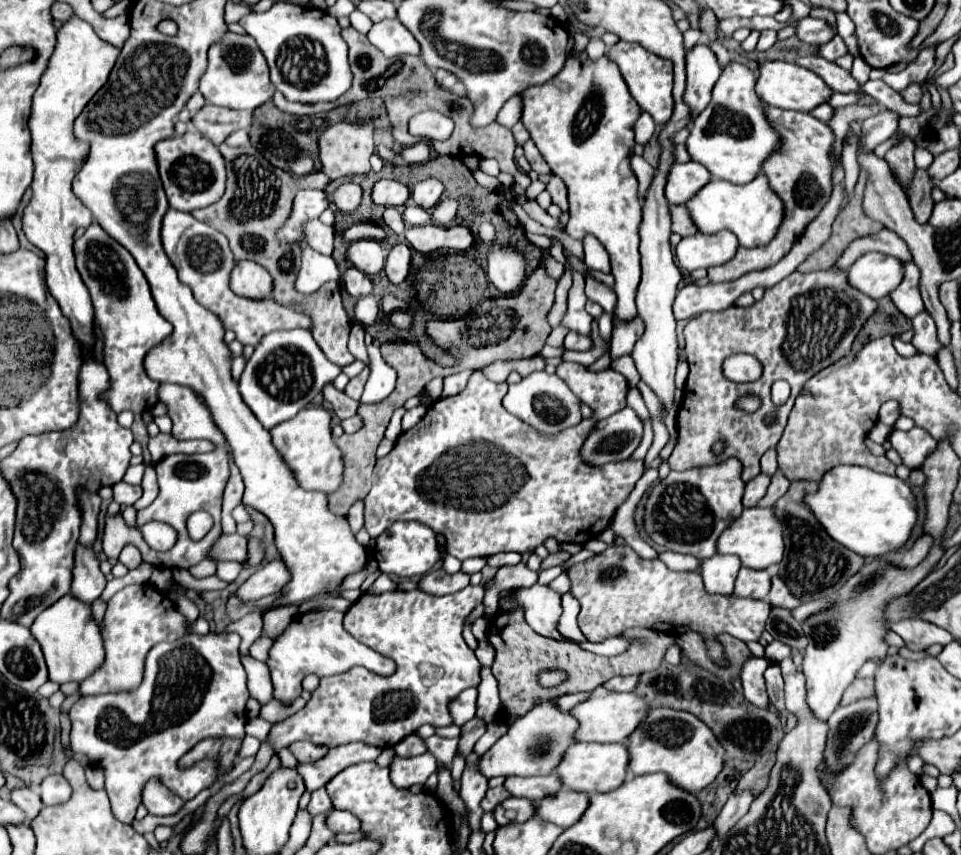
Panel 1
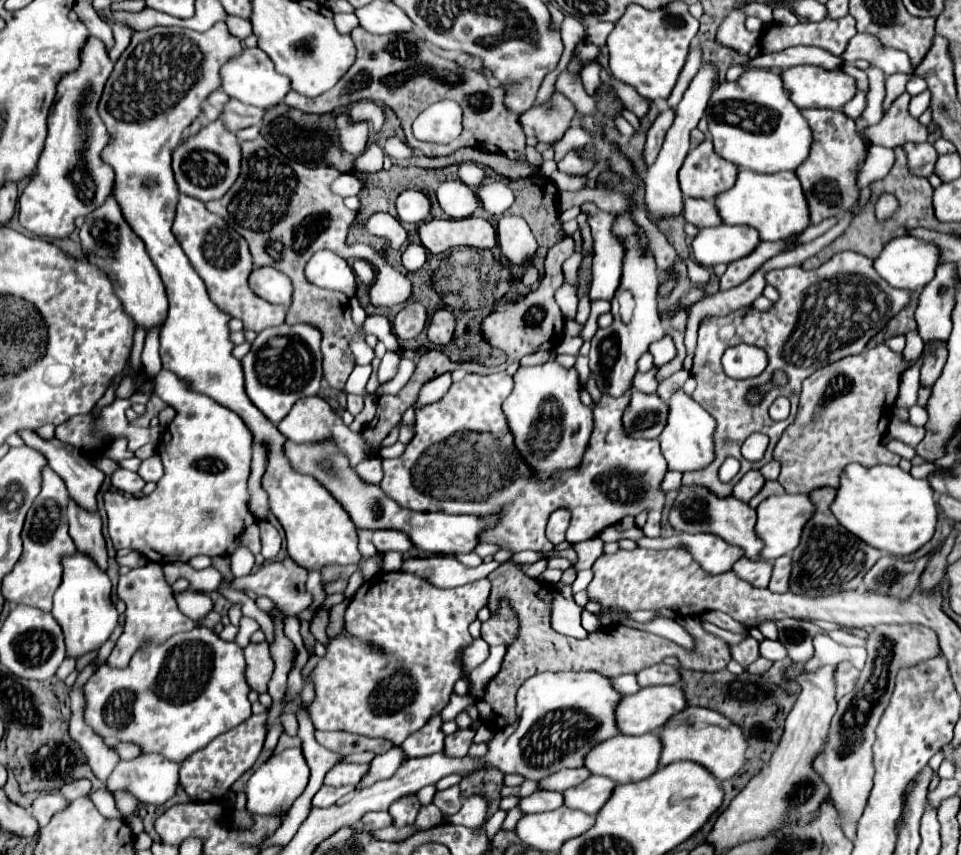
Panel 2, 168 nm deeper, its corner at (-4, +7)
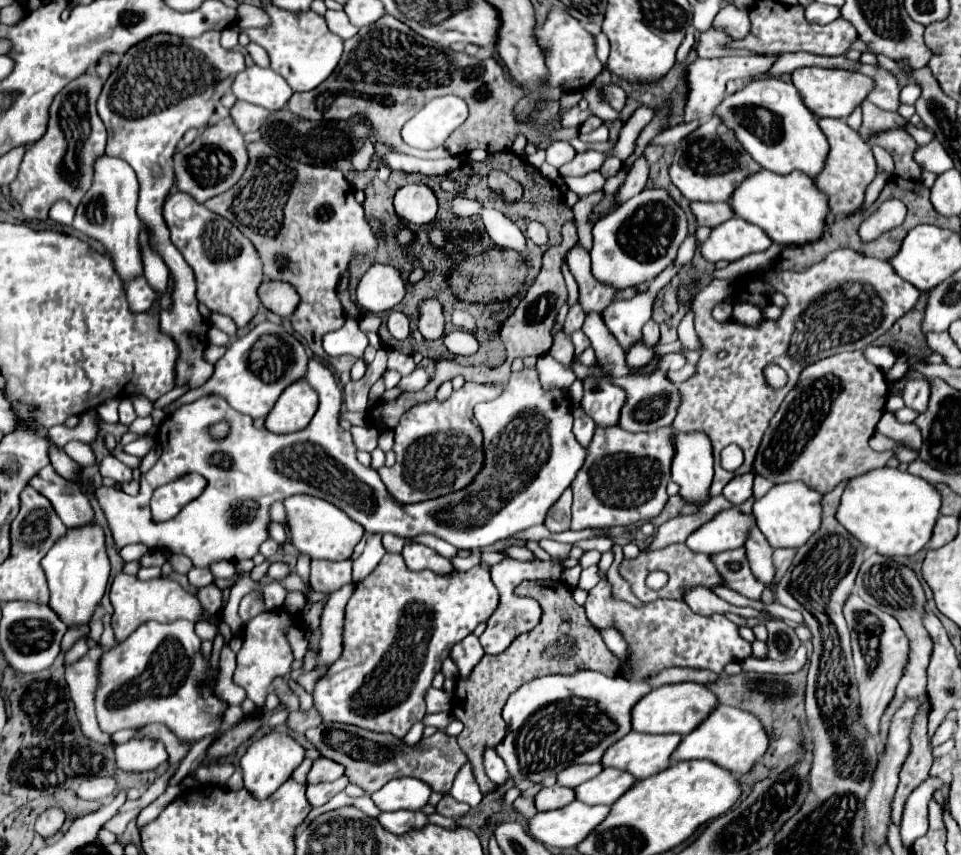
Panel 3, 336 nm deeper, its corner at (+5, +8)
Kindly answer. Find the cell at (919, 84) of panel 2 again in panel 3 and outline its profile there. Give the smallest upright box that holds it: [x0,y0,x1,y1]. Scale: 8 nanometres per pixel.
[900,84,920,104]

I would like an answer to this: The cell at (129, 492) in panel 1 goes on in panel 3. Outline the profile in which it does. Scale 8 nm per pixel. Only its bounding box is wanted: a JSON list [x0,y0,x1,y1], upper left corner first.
[100,456,132,482]

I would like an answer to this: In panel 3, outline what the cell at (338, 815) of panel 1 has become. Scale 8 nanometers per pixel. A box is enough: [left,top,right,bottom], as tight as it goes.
[378,810,430,834]

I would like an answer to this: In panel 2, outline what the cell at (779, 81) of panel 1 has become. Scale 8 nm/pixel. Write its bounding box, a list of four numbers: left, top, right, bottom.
[781,65,855,109]

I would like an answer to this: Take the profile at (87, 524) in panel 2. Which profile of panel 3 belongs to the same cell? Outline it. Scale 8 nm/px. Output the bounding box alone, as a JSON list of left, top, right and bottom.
[30,464,94,528]

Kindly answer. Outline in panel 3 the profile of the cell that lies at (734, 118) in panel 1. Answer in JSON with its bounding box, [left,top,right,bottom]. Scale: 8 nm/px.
[716,78,830,178]

